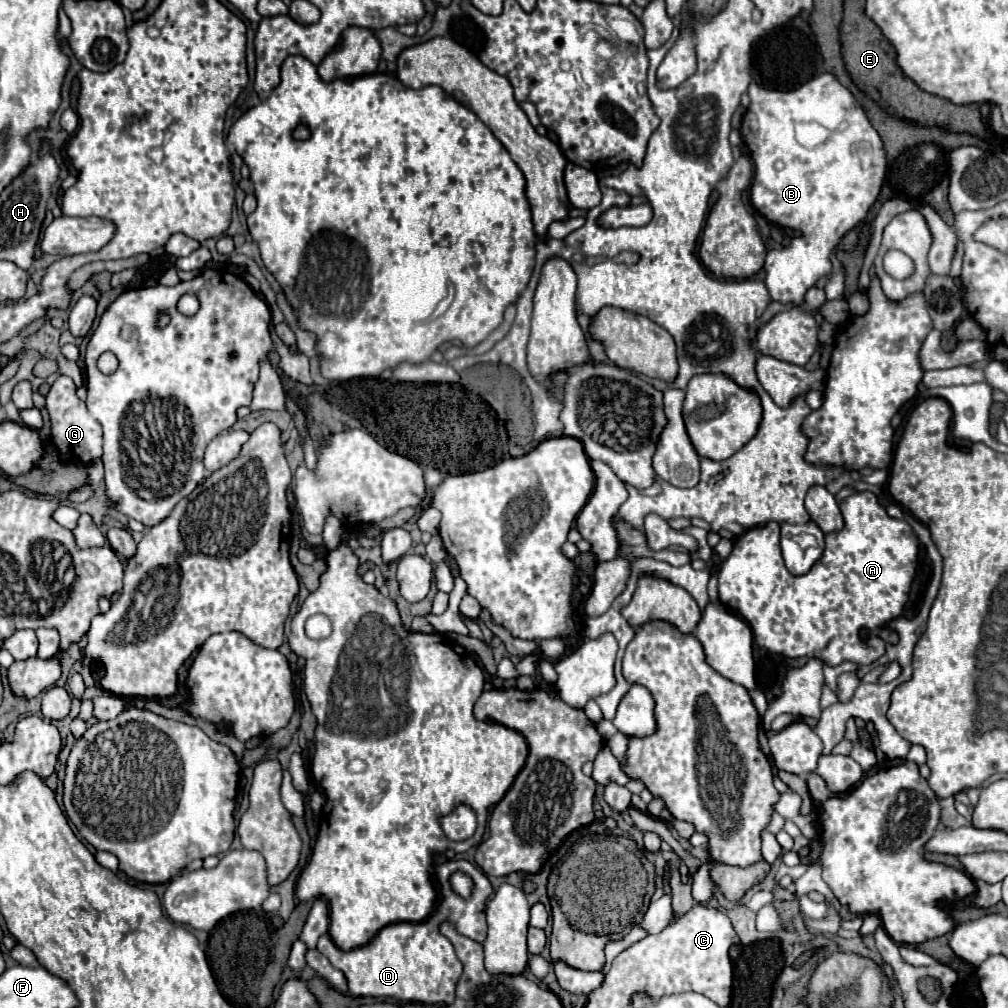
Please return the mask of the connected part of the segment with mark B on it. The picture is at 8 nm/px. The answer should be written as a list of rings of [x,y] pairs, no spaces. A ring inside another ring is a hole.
[[[822,73],[792,91],[768,89],[752,81],[748,95],[752,99],[744,115],[746,125],[742,127],[742,135],[754,161],[750,201],[772,223],[800,231],[800,237],[794,237],[788,247],[768,251],[763,266],[766,271],[764,283],[774,301],[782,305],[802,305],[806,289],[822,275],[832,273],[830,253],[836,249],[840,239],[866,217],[868,209],[876,201],[886,177],[886,151],[880,135],[870,125],[854,95],[830,73]]]

